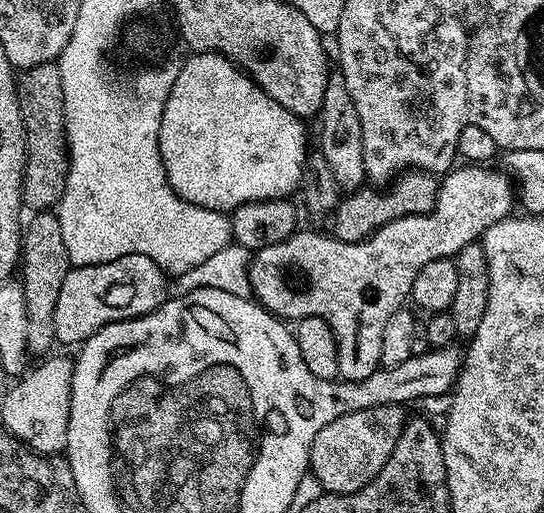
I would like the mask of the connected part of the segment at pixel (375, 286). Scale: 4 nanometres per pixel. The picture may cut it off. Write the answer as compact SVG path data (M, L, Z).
M467 163L466 168L455 167L441 177L436 206L428 214L396 218L366 240L353 244L334 239L333 235L321 236L318 232L299 230L284 242L269 244L257 249L250 262L250 291L262 307L286 322L308 318L324 318L332 326L338 347L338 374L343 381L363 380L379 371L382 359L380 345L384 326L392 314L403 311L405 300L411 299L410 291L416 274L433 260L449 260L458 255L464 246L481 241L488 226L505 220L516 208L516 188L505 171L497 172L494 166Z

